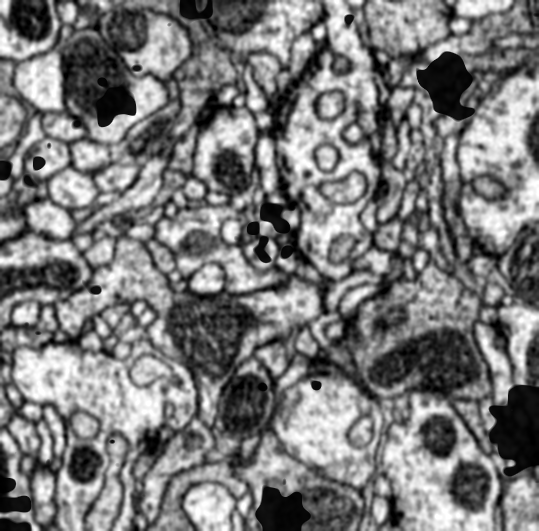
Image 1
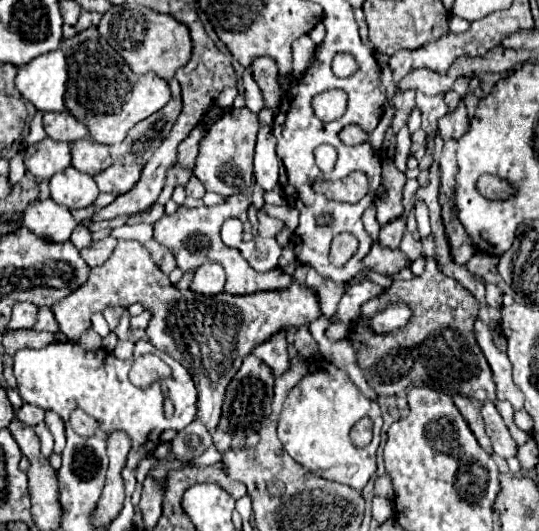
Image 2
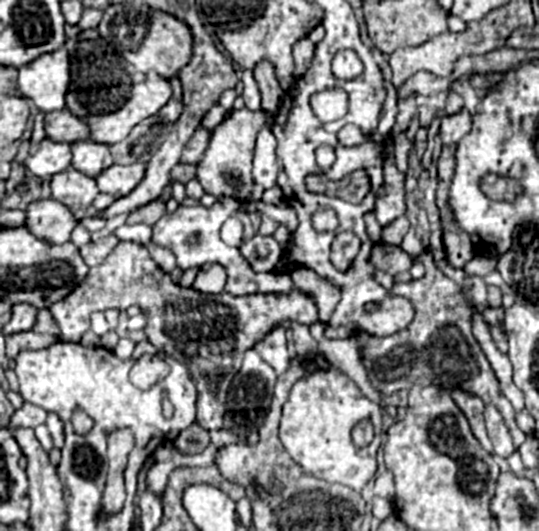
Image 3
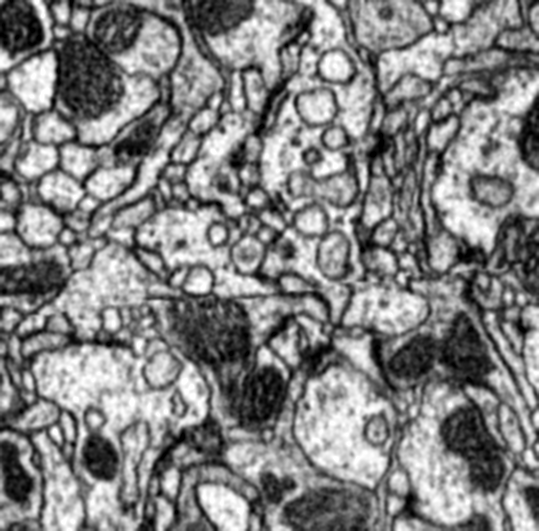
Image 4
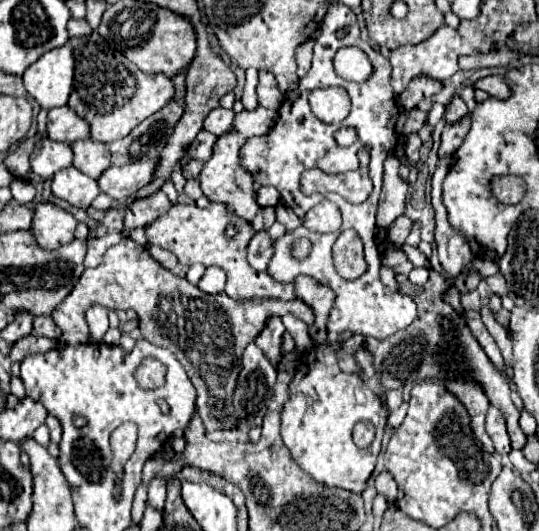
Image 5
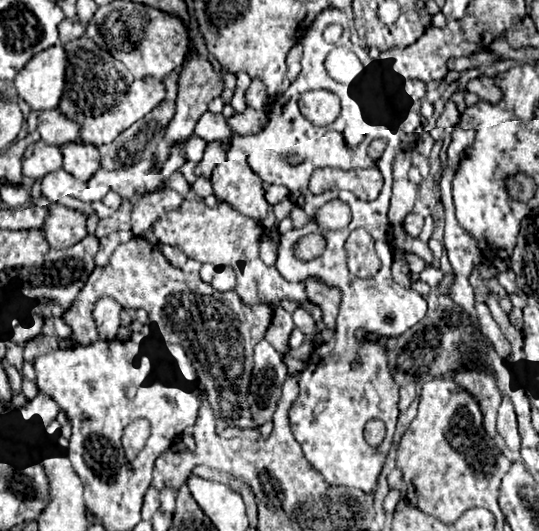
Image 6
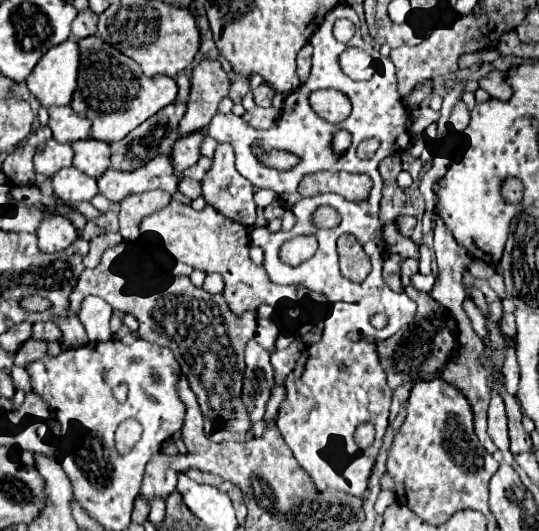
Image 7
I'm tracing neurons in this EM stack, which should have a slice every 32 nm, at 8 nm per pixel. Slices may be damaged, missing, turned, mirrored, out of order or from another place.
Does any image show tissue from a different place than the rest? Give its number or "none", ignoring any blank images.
none

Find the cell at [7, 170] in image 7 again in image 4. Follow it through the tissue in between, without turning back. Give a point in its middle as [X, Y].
[6, 165]

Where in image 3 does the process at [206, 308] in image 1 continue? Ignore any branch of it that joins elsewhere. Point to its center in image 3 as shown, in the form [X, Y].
[195, 328]

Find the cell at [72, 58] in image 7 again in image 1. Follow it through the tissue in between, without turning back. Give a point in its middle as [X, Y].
[42, 81]

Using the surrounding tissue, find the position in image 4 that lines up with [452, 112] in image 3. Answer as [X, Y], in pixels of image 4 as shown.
[439, 114]

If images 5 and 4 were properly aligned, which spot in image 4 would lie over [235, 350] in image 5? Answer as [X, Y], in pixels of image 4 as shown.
[248, 348]

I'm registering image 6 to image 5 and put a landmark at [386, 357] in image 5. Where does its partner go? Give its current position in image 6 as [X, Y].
[396, 355]

